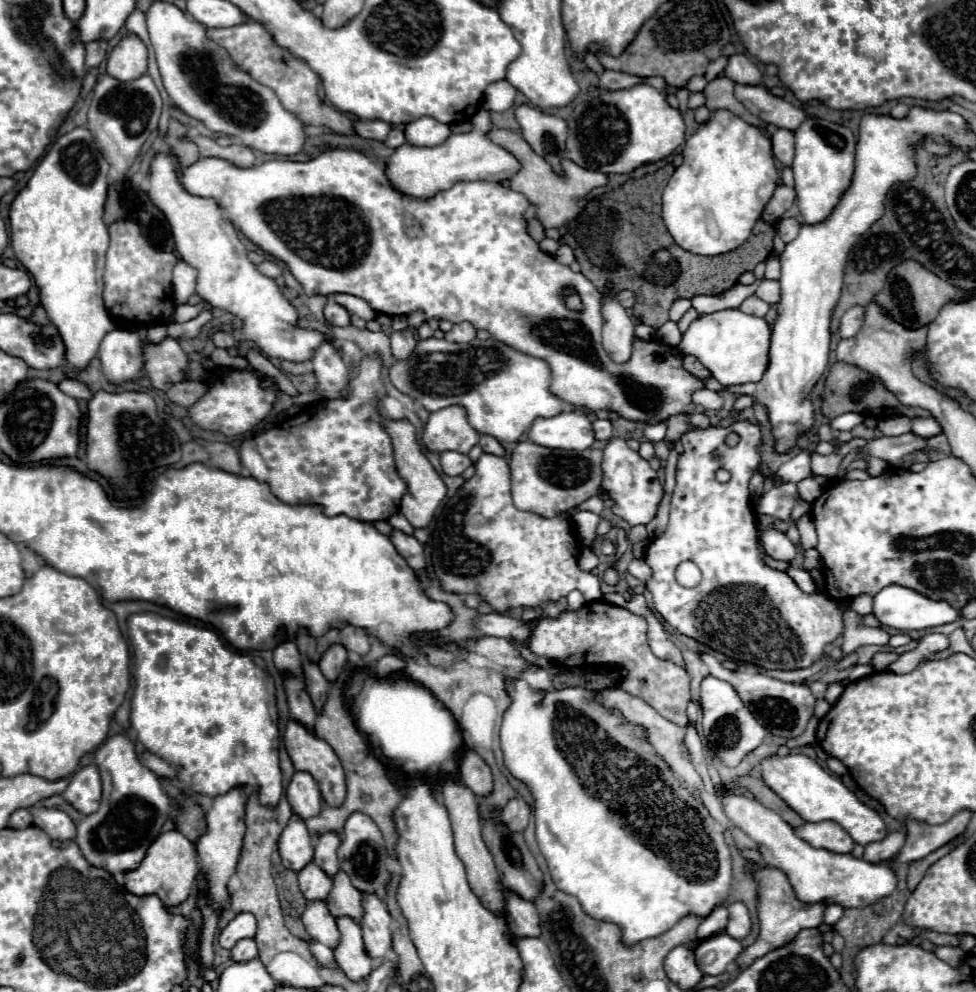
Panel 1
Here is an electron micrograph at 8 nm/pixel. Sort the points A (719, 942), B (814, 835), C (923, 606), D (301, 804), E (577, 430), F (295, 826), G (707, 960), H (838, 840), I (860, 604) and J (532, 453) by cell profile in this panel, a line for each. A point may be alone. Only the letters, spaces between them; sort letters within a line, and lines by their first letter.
A G
B H
C
D
E
F
I
J

